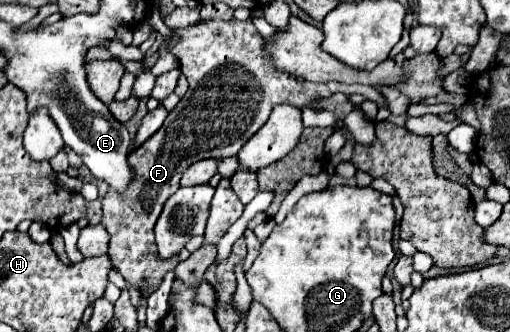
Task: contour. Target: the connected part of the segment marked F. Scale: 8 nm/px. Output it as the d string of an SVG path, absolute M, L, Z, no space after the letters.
M210 19L210 21L198 21L190 27L174 29L174 31L178 33L180 41L170 51L178 57L180 71L186 75L190 89L180 99L180 103L168 113L164 125L144 145L134 149L132 155L128 157L128 161L132 163L132 169L136 171L136 179L132 179L132 183L124 191L108 189L106 195L102 197L102 205L104 205L102 225L110 233L108 257L112 259L112 267L116 267L116 271L120 271L120 275L126 279L126 283L134 285L146 297L150 293L154 293L160 287L164 275L180 263L178 254L170 259L158 257L156 243L154 243L154 223L156 223L166 199L180 187L182 173L192 163L196 163L200 159L208 159L208 157L214 157L214 159L234 157L240 151L240 147L266 123L272 109L282 103L288 103L298 109L306 109L314 101L332 97L334 93L346 93L346 95L364 95L366 99L374 101L379 107L388 106L386 98L376 88L370 86L344 85L344 83L336 83L336 81L330 81L330 83L308 83L306 81L304 85L300 85L294 75L280 71L272 63L272 59L268 59L264 55L264 41L262 41L260 33L256 31L256 27L252 25L252 19L246 19L246 21Z

